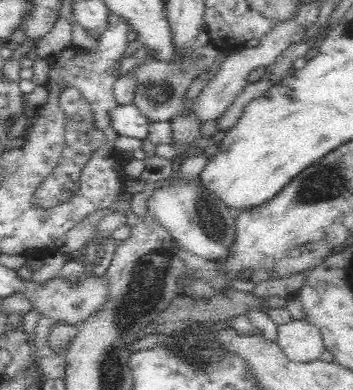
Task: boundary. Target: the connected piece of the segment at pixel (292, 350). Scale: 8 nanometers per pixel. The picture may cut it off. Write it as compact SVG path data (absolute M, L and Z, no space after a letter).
M291 320L278 328L276 344L293 362L309 362L321 358L325 352L320 329L303 320Z

